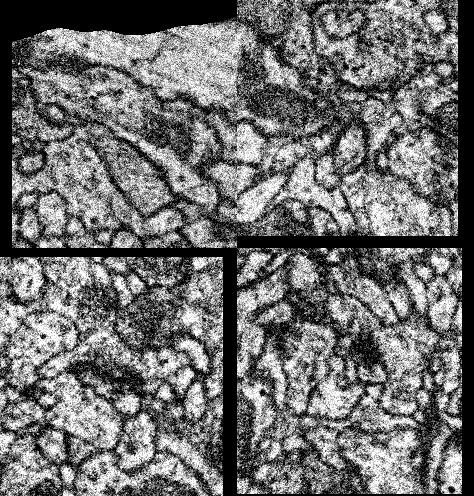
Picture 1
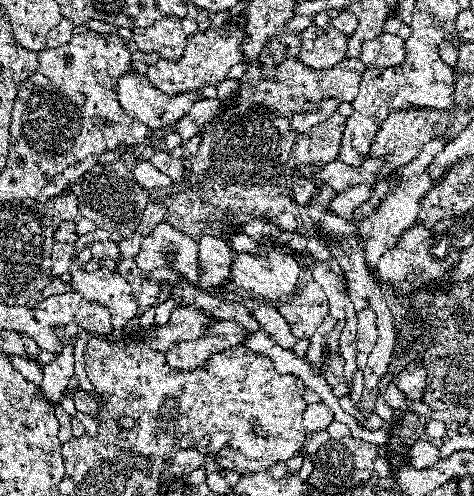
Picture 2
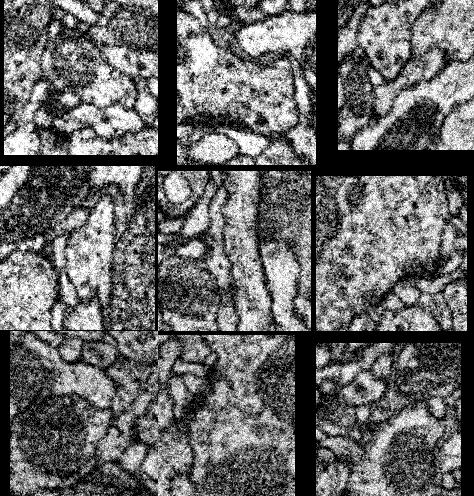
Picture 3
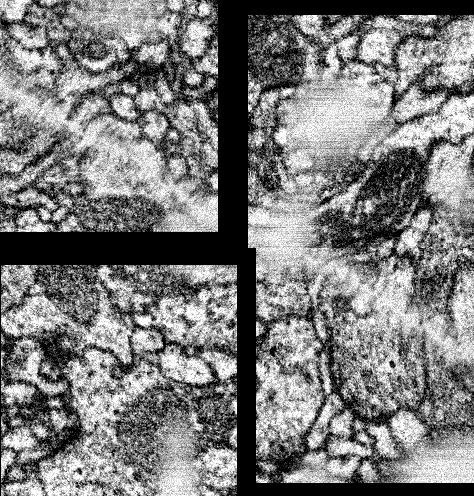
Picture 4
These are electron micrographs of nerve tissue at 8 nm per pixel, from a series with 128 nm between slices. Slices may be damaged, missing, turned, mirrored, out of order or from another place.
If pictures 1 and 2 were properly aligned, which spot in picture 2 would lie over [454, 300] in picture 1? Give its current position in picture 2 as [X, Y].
[178, 449]

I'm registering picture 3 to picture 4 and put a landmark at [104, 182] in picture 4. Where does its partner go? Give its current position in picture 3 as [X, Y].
[128, 484]

